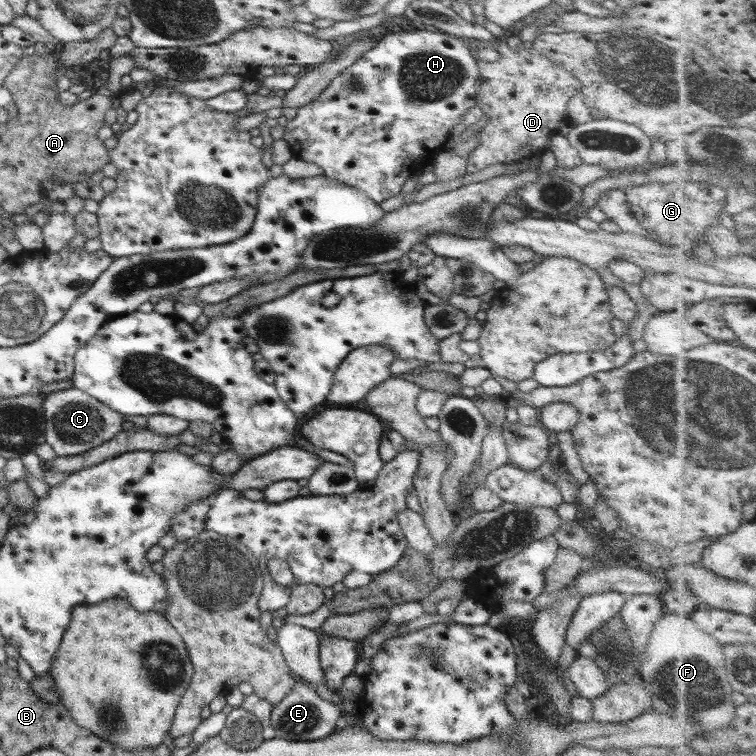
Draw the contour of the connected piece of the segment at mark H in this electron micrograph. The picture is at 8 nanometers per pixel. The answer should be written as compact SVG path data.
M417 27L413 31L401 30L393 33L388 31L374 45L374 48L363 52L362 56L344 71L339 72L331 83L312 101L297 109L297 115L294 119L287 121L283 126L282 139L287 142L289 150L293 157L301 159L308 163L316 164L321 168L322 175L329 180L335 180L343 185L355 188L367 195L373 202L379 204L395 194L401 192L401 186L407 178L418 174L419 168L425 164L433 162L439 151L443 150L445 142L451 138L450 129L453 125L461 124L461 117L467 109L473 107L476 102L476 81L478 80L479 70L475 64L469 40L447 35L447 32L440 32L431 28Z

